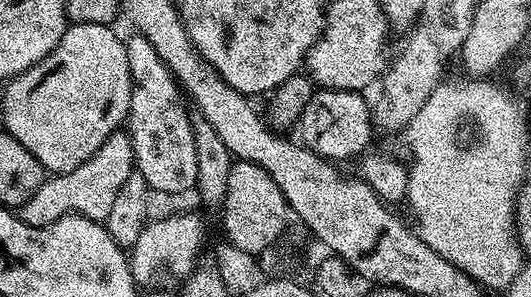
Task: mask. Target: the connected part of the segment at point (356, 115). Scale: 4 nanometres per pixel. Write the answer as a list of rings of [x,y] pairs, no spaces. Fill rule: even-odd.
[[[317,89],[300,117],[299,141],[329,160],[356,157],[359,159],[371,147],[368,145],[372,142],[372,134],[374,135],[370,102],[364,97],[363,93],[354,90]]]

